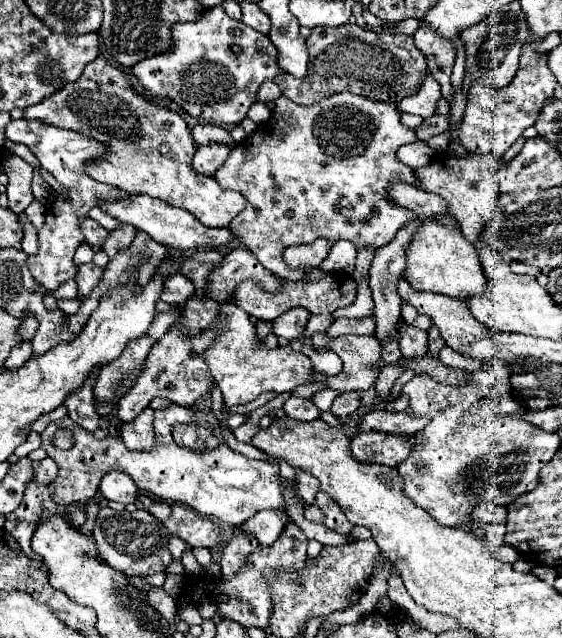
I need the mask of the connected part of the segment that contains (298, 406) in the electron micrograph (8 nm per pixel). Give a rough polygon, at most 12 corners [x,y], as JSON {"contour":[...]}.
{"contour":[[289,396],[283,410],[289,418],[311,422],[317,406],[311,400]]}

